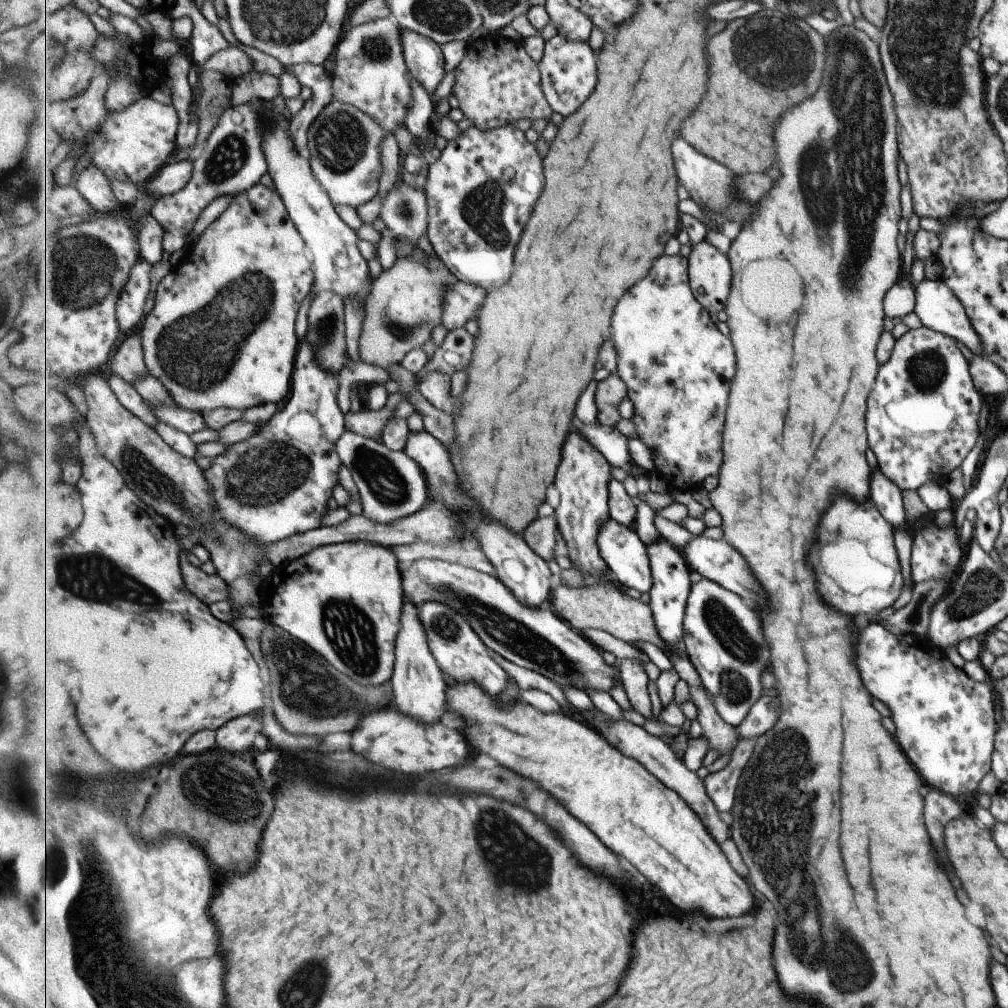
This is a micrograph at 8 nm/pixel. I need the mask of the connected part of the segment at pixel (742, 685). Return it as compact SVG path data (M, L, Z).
M703 577L692 585L684 627L686 652L715 702L717 712L727 724L738 727L749 716L753 704L761 700L761 672L771 658L763 640L761 620L741 596Z

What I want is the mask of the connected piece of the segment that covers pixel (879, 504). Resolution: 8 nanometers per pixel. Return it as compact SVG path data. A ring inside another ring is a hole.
M878 468L870 470L869 498L877 512L891 524L892 530L903 528L905 515L900 489L885 478Z

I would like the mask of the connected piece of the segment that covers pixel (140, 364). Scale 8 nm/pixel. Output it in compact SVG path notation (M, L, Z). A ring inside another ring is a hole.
M129 336L125 342L117 346L108 369L115 372L117 376L125 378L129 384L135 384L137 380L145 378L149 374L149 369L144 355L142 337Z

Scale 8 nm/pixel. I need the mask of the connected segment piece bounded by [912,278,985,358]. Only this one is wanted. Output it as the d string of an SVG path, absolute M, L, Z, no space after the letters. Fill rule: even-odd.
M938 278L923 279L921 282L914 284L914 307L913 312L919 318L922 326L931 328L941 334L951 336L957 342L961 342L972 354L985 358L985 354L981 352L981 342L977 338L977 334L971 328L971 322L963 310L963 304L957 300L957 296L945 286Z

